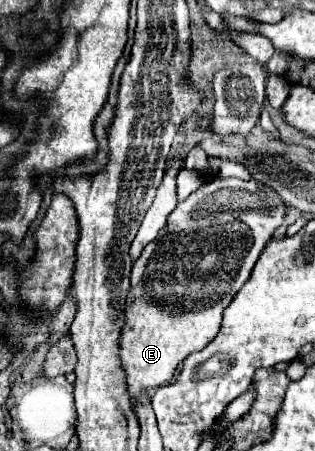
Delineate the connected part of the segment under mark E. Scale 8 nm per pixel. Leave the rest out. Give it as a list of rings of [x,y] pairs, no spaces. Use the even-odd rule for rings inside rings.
[[[213,179],[213,181],[205,181],[195,193],[191,193],[185,201],[179,201],[179,205],[175,207],[175,211],[169,215],[167,225],[163,227],[163,231],[143,249],[141,257],[139,257],[139,265],[135,261],[133,265],[133,273],[131,273],[131,289],[127,293],[127,309],[125,309],[125,323],[121,329],[121,337],[119,337],[119,357],[121,357],[121,365],[123,371],[127,375],[127,395],[131,399],[131,403],[135,403],[137,397],[141,395],[151,395],[155,389],[167,385],[171,381],[171,377],[175,375],[177,365],[191,353],[201,351],[217,333],[221,327],[221,315],[223,309],[231,303],[231,299],[235,297],[235,293],[243,287],[243,283],[249,279],[253,265],[257,263],[265,243],[273,237],[275,229],[283,223],[283,215],[285,215],[285,205],[279,199],[279,195],[275,191],[271,191],[269,187],[261,187],[255,181],[239,181],[239,179]]]

